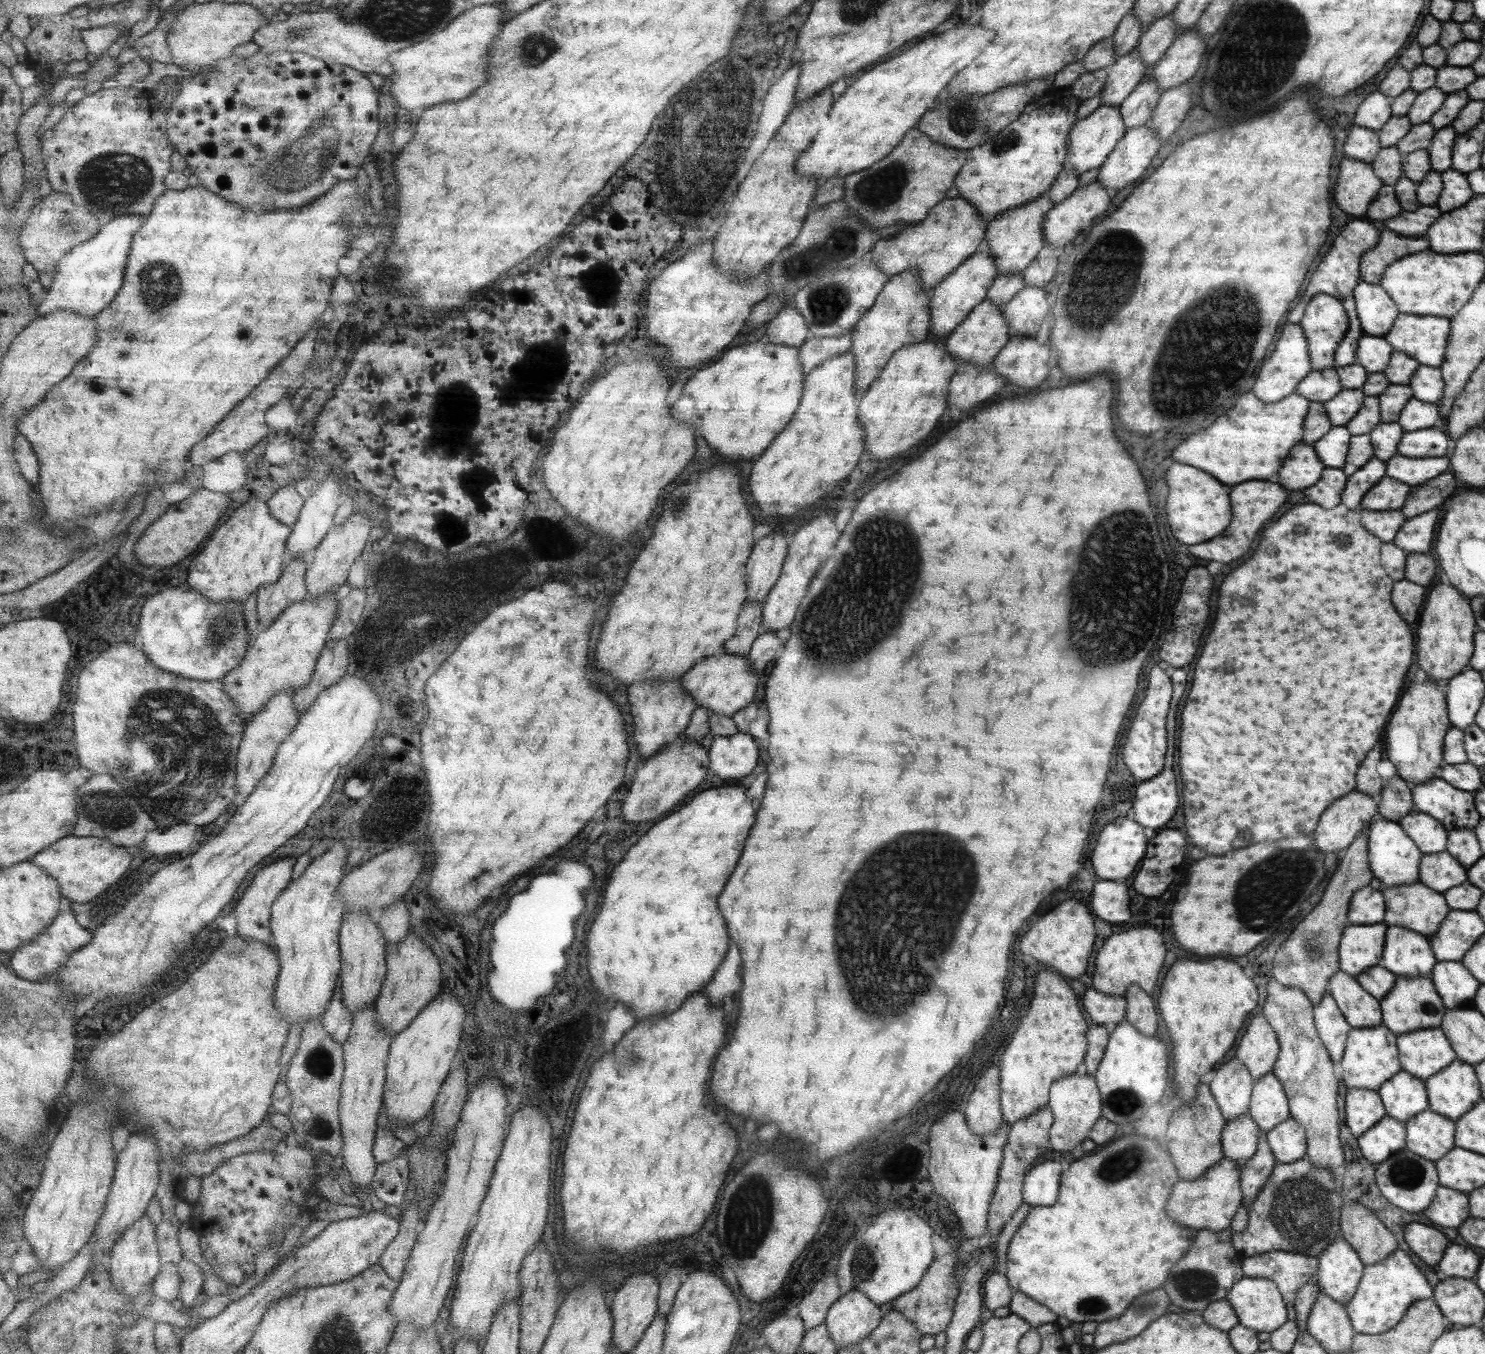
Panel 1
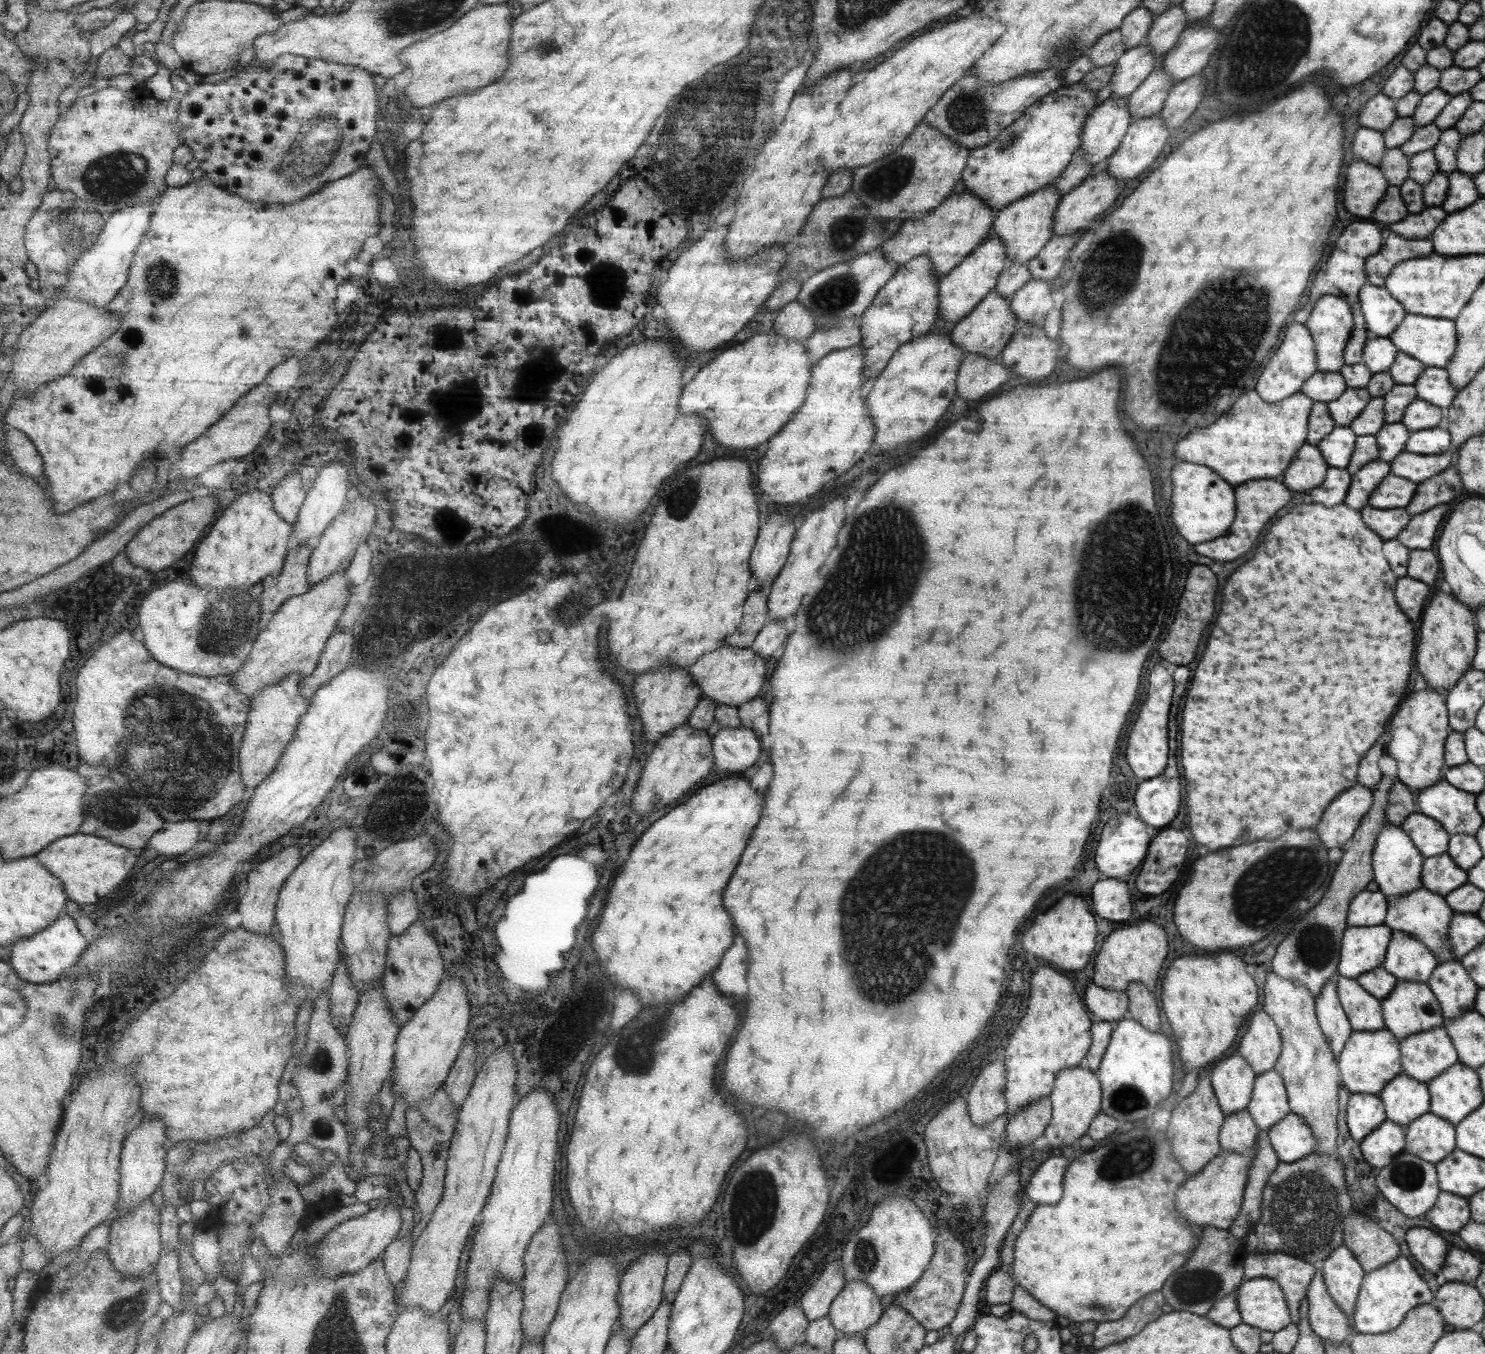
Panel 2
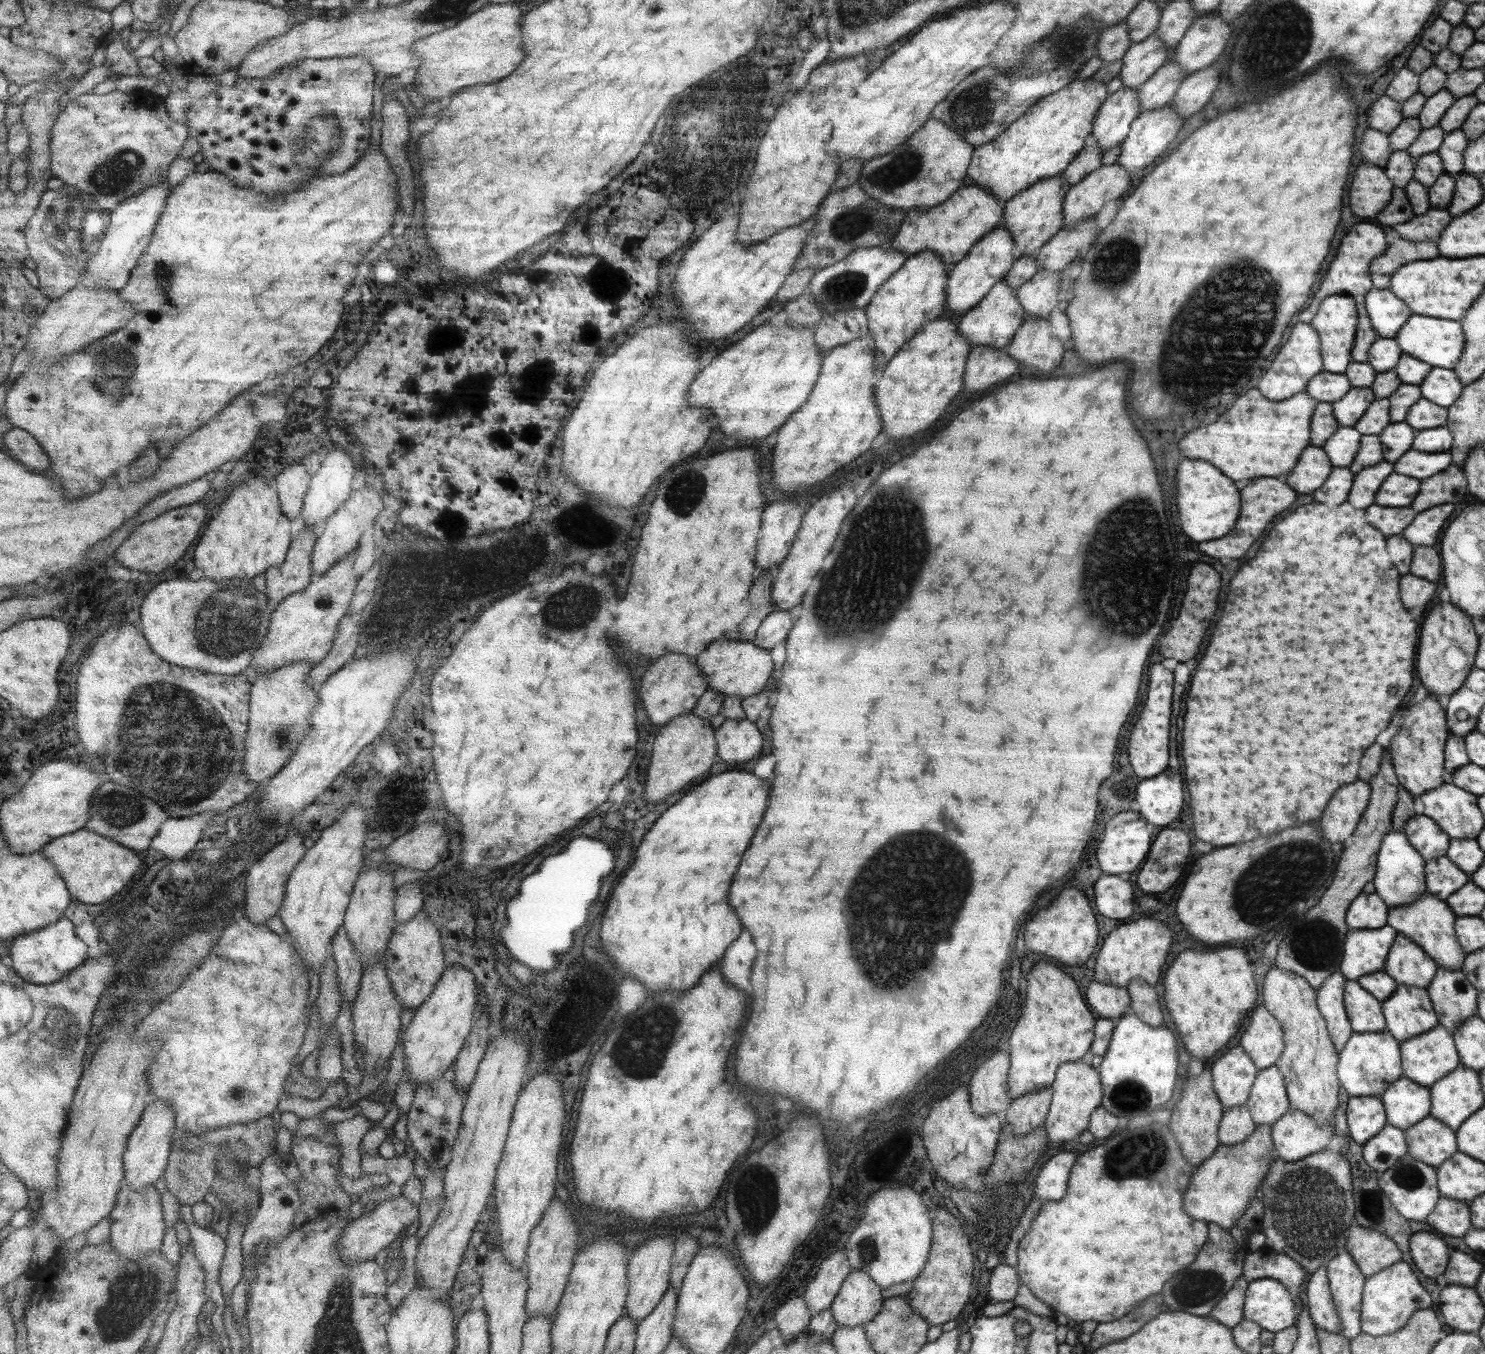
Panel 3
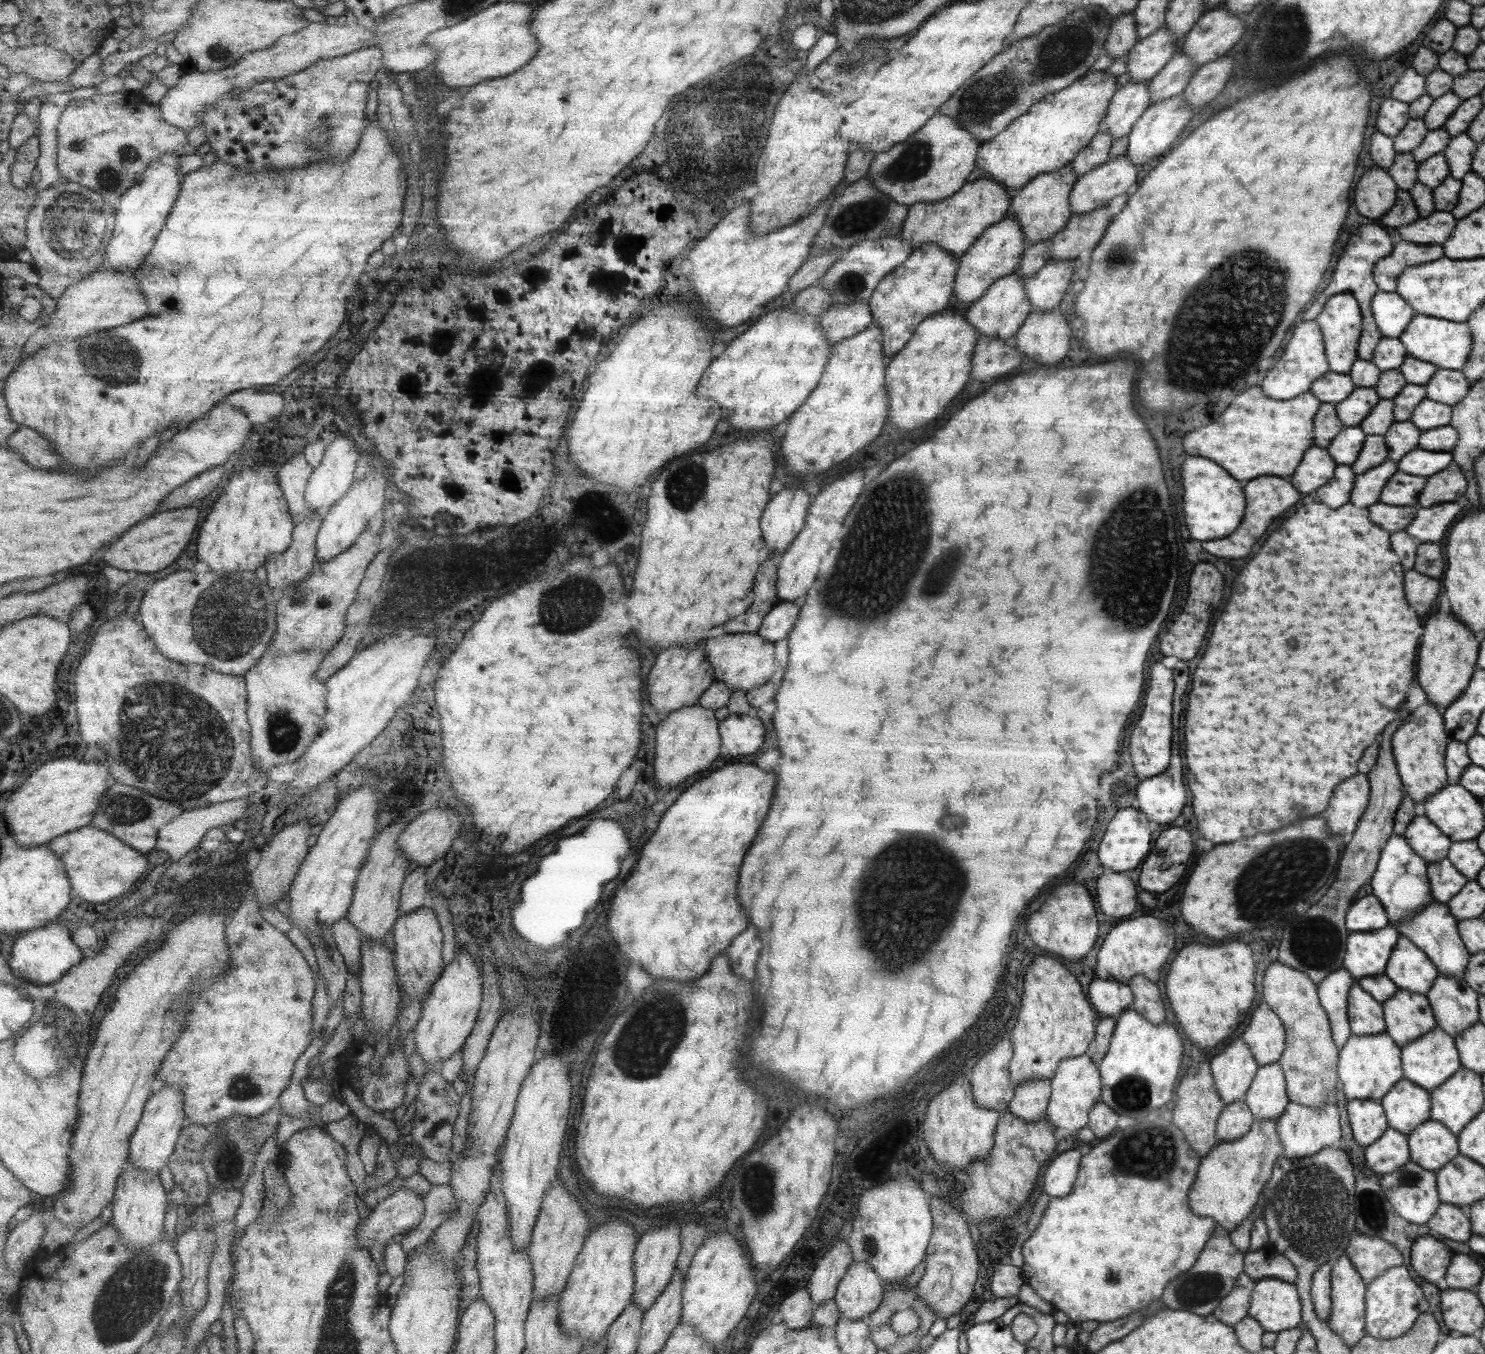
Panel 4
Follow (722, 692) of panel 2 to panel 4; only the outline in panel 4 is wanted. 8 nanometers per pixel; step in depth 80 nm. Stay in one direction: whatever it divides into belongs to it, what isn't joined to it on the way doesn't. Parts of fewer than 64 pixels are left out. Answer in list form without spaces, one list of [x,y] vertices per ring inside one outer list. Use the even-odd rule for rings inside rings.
[[[757,633],[747,634],[723,634],[703,640],[704,654],[711,663],[714,678],[724,682],[732,691],[749,692],[753,688],[759,688],[771,678],[775,672],[775,648],[773,643],[767,642]]]

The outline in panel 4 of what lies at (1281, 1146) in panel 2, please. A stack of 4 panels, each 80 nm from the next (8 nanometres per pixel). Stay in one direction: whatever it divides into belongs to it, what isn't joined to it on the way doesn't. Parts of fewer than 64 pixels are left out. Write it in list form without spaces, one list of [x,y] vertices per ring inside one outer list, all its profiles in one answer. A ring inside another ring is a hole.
[[[1335,1099],[1325,1102],[1325,1106],[1321,1106],[1321,1110],[1313,1110],[1312,1107],[1289,1101],[1284,1113],[1276,1119],[1276,1128],[1277,1138],[1284,1147],[1282,1156],[1287,1159],[1313,1156],[1321,1149],[1340,1141],[1343,1133],[1343,1128],[1340,1127],[1340,1112]]]

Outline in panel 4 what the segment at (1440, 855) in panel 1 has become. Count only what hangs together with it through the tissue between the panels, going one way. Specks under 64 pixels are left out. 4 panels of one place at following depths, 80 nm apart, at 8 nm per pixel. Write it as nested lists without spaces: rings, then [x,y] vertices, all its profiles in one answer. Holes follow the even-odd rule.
[[[1446,858],[1428,864],[1427,875],[1432,898],[1437,903],[1446,904],[1452,901],[1463,886],[1467,884],[1464,875]]]

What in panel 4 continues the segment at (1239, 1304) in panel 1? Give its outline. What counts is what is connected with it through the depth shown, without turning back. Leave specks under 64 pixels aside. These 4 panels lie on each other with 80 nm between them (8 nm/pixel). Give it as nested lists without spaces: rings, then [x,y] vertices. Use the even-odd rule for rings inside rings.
[[[1281,1279],[1255,1281],[1247,1316],[1256,1319],[1267,1332],[1281,1332],[1303,1321],[1296,1286]]]

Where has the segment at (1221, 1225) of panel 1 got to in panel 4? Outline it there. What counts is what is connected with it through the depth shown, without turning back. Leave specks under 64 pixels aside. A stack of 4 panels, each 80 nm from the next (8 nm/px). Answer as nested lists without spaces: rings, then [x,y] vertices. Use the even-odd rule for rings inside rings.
[[[1276,1119],[1254,1120],[1252,1128],[1241,1139],[1233,1142],[1219,1142],[1216,1146],[1200,1158],[1200,1167],[1196,1173],[1196,1180],[1188,1192],[1188,1205],[1193,1208],[1193,1214],[1211,1217],[1217,1225],[1226,1231],[1235,1230],[1243,1224],[1252,1210],[1260,1203],[1264,1185],[1272,1177],[1273,1166],[1282,1156],[1284,1147],[1277,1138]]]

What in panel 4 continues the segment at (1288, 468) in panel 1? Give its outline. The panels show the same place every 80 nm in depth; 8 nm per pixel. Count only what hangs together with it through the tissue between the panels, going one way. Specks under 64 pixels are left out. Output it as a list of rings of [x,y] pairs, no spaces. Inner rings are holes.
[[[1315,444],[1313,450],[1305,454],[1305,462],[1297,466],[1297,474],[1291,476],[1291,482],[1297,486],[1297,490],[1301,490],[1301,494],[1309,494],[1313,488],[1323,486],[1333,476],[1335,467],[1335,461],[1327,449]]]

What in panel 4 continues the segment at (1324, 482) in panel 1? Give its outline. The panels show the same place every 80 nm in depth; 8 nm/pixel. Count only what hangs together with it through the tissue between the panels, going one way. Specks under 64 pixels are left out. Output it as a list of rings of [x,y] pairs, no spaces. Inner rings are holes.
[[[1336,465],[1329,482],[1326,482],[1315,490],[1317,500],[1325,502],[1325,506],[1333,506],[1333,510],[1343,506],[1343,504],[1347,504],[1349,498],[1351,498],[1356,475],[1351,466]]]

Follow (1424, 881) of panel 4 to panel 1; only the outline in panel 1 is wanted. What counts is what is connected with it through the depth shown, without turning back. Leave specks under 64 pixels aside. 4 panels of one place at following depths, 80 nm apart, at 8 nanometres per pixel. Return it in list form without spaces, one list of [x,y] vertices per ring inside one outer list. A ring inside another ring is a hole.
[[[1377,814],[1370,825],[1368,836],[1368,862],[1371,866],[1372,876],[1384,888],[1405,886],[1419,881],[1420,858],[1423,856],[1423,852],[1404,833],[1398,822],[1391,822]]]

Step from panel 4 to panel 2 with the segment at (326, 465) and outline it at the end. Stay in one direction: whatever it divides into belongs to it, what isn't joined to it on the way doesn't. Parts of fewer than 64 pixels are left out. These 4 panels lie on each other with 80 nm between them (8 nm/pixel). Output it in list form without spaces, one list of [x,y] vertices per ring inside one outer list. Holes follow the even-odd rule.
[[[339,460],[331,462],[327,468],[323,468],[321,472],[318,472],[295,525],[293,536],[295,536],[299,545],[316,542],[333,520],[344,510],[343,506],[345,506],[349,490],[351,490],[351,480],[349,478],[351,478],[349,468],[345,466],[345,462],[339,462]]]

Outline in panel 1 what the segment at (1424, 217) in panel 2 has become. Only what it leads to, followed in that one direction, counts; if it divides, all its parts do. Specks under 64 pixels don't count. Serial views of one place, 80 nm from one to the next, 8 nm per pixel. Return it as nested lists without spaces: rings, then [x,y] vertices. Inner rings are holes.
[[[1419,206],[1415,212],[1402,211],[1399,216],[1383,221],[1383,228],[1403,237],[1424,238],[1429,227],[1441,215],[1436,207]]]

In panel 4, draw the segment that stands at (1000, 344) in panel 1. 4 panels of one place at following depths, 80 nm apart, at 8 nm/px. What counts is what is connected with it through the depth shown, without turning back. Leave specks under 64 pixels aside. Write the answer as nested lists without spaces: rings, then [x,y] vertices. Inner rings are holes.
[[[1016,272],[1000,278],[988,286],[988,290],[979,300],[973,301],[963,310],[966,321],[973,326],[980,337],[993,337],[1004,341],[1013,339],[1016,330],[1024,324],[1033,307],[1025,294],[1024,281]]]

